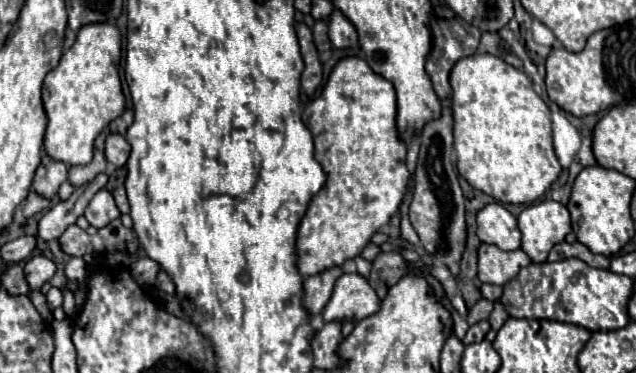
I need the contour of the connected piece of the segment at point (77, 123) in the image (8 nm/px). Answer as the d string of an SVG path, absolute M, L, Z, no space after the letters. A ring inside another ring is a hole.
M87 24L79 30L75 44L63 52L55 70L43 82L43 108L47 114L45 152L69 166L89 164L93 140L117 116L123 114L125 96L119 80L121 34L111 24Z

